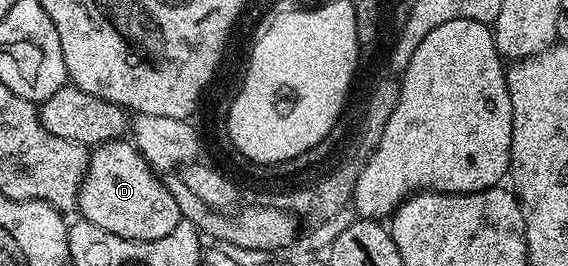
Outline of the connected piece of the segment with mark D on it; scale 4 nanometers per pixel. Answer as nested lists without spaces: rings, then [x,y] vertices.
[[[126,138],[100,143],[90,152],[87,172],[79,190],[77,211],[82,218],[97,225],[97,229],[105,229],[105,233],[113,233],[113,237],[121,237],[129,241],[157,241],[161,237],[169,237],[169,233],[173,233],[173,229],[177,229],[181,221],[177,201],[173,201],[173,193],[169,193],[162,178],[134,142]]]

